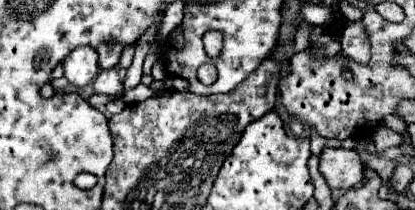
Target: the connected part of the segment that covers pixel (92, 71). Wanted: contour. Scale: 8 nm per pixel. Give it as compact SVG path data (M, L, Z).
M77 47L63 61L63 69L65 69L65 79L71 85L83 89L99 73L98 54L91 47Z

